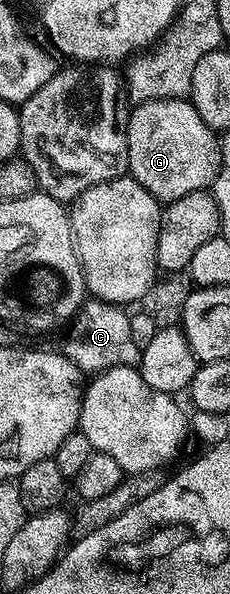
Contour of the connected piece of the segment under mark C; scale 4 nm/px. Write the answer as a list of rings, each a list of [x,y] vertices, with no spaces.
[[[88,299],[68,331],[69,338],[61,347],[61,353],[75,364],[82,373],[98,374],[119,366],[137,366],[141,362],[142,347],[136,342],[130,318],[120,305],[101,299]]]

